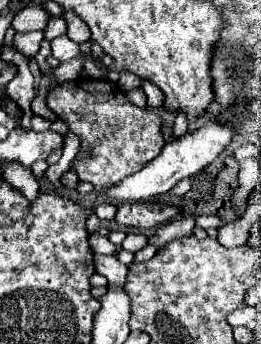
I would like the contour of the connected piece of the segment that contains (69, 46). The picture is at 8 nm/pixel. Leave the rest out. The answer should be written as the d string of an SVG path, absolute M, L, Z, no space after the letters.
M66 34L55 38L50 45L52 55L60 62L68 62L75 57L81 57L79 45Z

